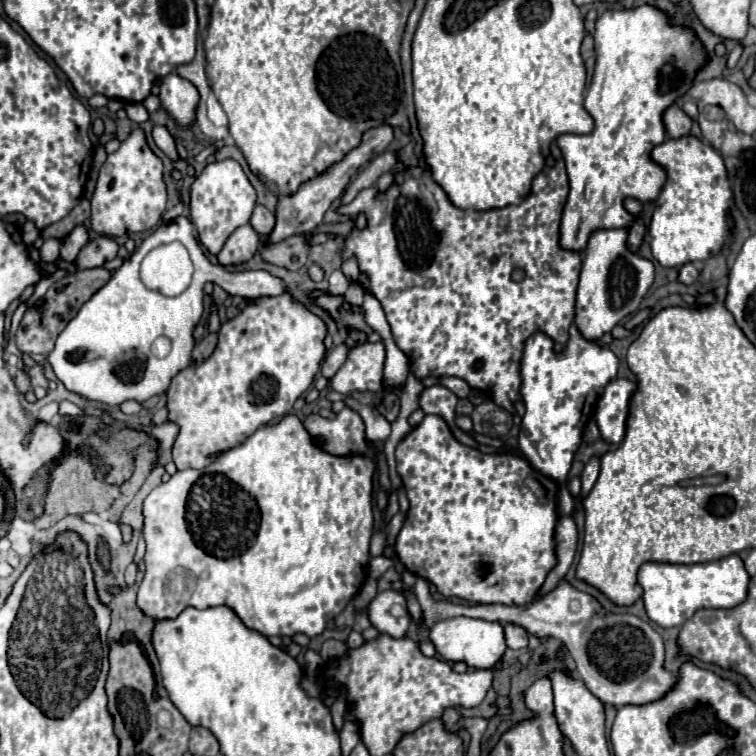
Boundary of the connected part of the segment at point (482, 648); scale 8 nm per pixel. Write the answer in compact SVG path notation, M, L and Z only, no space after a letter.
M452 617L452 619L436 623L430 629L430 641L434 643L442 659L452 661L452 663L464 661L472 669L492 669L506 651L502 623L470 619L470 617Z

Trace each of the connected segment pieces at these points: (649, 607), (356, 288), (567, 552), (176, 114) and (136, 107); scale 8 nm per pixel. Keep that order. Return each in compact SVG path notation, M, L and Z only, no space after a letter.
M738 555L694 565L648 561L638 571L638 583L644 591L642 599L650 621L658 627L680 627L698 609L730 609L742 603L748 591L748 573Z
M354 281L352 289L348 289L348 293L346 293L346 301L352 305L362 305L362 299L364 299L364 291L362 291L360 283Z
M560 517L558 527L556 527L556 567L548 573L544 585L542 585L542 595L546 595L548 591L552 591L556 587L556 583L566 575L566 571L570 569L572 561L574 561L574 553L576 553L578 545L578 529L572 517Z
M176 73L166 75L160 81L160 99L162 99L162 107L172 113L172 117L178 123L192 123L194 121L194 109L198 105L198 91L196 87L178 77Z
M126 103L124 109L126 109L128 117L130 117L132 121L136 121L136 123L144 123L144 121L150 119L148 109L146 109L142 103Z

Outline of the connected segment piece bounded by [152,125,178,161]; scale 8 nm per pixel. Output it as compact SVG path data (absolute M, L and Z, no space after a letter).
M154 125L152 137L154 137L156 145L158 145L172 161L178 159L178 153L176 153L176 147L174 147L174 137L170 135L170 131L168 131L164 125Z

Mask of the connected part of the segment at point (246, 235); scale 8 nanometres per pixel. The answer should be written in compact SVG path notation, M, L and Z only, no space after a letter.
M242 225L224 243L222 251L218 253L218 265L222 267L242 265L256 255L258 245L260 245L258 233L250 225Z

